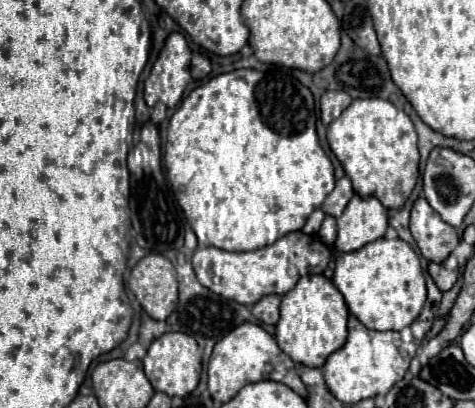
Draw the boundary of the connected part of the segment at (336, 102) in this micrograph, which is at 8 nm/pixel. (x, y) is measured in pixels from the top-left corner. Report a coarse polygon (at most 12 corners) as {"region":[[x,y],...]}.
{"region":[[345,91],[321,97],[321,121],[329,125],[353,99]]}

